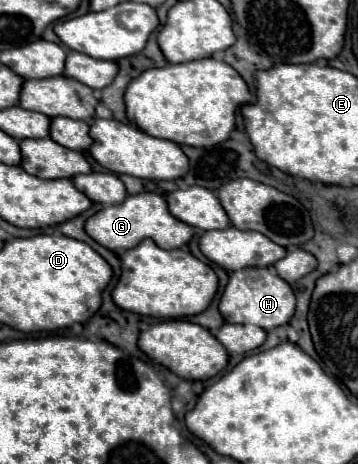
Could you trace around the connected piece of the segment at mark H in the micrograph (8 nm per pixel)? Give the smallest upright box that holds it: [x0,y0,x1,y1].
[218,267,296,331]

